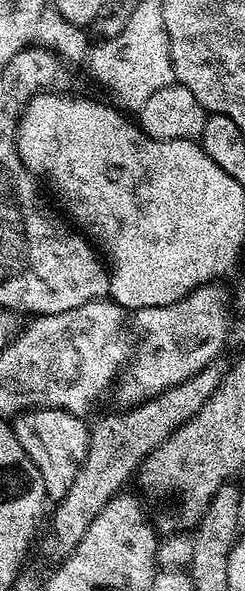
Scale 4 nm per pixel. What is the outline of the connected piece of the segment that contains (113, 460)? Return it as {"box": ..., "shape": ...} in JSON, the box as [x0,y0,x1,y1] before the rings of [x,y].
{"box":[43,367,221,563],"shape":[[[215,367],[202,369],[200,373],[158,393],[156,397],[143,401],[139,405],[124,408],[123,413],[113,413],[103,417],[96,425],[90,426],[89,447],[77,473],[73,479],[73,487],[54,506],[55,514],[51,517],[51,534],[43,541],[43,553],[52,563],[64,561],[81,543],[85,531],[89,531],[89,523],[97,519],[97,515],[124,488],[127,480],[142,465],[143,460],[170,435],[174,429],[184,425],[198,409],[205,404],[221,380],[220,370]]]}

